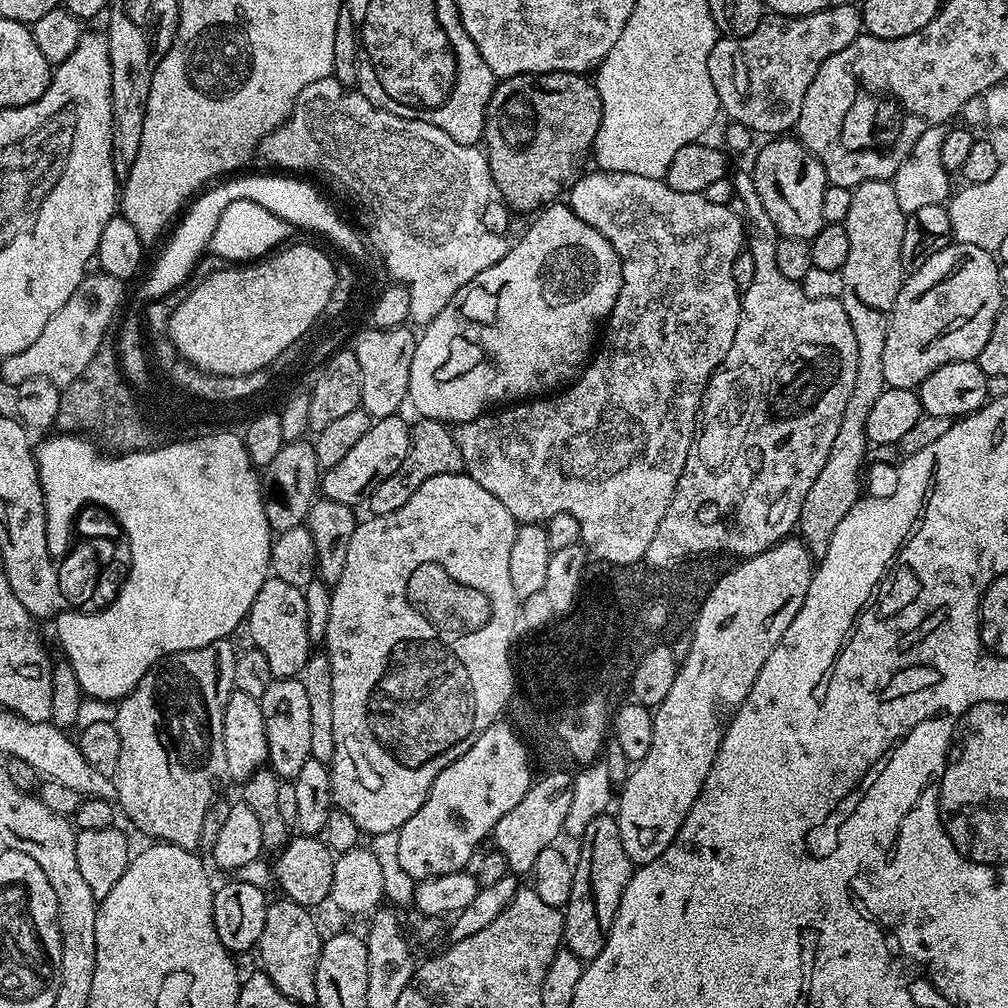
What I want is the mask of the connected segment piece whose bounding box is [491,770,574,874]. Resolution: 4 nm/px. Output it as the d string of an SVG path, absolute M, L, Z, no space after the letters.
M552 770L547 773L549 776L542 777L540 781L537 779L522 798L522 802L518 802L518 806L513 806L507 814L498 818L498 826L492 831L491 839L496 840L495 851L506 858L509 873L531 873L535 869L538 854L553 847L557 843L556 839L559 836L561 838L574 797L573 773L564 771Z

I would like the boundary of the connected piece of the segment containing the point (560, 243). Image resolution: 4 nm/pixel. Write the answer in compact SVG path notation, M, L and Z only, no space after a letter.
M567 203L549 204L533 220L536 221L525 230L524 237L517 244L513 243L501 260L494 262L494 266L490 266L490 270L482 270L482 274L478 274L478 278L466 282L466 286L462 286L462 290L458 290L458 294L454 294L454 298L450 298L450 302L446 302L443 310L429 324L423 325L416 341L414 362L410 362L410 386L408 387L408 400L420 411L419 415L423 419L441 420L442 423L449 426L466 424L478 416L485 415L491 409L488 408L491 404L501 403L500 405L503 405L505 402L524 402L529 398L543 397L545 394L575 381L589 363L590 353L598 340L598 333L608 317L611 316L614 302L618 302L618 290L622 290L622 262L618 258L614 246L610 246L610 242L606 238L602 238L602 234L598 234L598 230L594 230L594 226L582 222L582 218L578 218L578 214L574 214Z

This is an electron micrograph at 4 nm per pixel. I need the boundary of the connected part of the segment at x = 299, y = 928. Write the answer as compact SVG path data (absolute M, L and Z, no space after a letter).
M287 898L273 899L266 910L266 926L258 945L262 970L294 1002L302 1006L316 1003L316 971L322 935L316 929L316 920L309 909Z

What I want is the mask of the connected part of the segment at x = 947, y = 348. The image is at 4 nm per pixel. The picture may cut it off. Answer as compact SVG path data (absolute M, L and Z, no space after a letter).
M957 242L938 250L918 270L907 273L894 302L882 353L885 385L915 389L950 362L979 361L1004 303L1000 264L991 251Z

